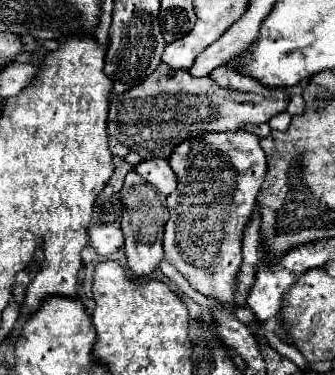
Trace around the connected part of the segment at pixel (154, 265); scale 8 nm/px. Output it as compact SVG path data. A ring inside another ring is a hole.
M131 171L125 177L125 185L121 189L121 201L129 211L127 211L127 217L123 217L121 229L125 235L127 265L137 279L149 277L153 271L157 271L159 263L163 259L163 231L165 231L163 227L169 219L165 199L167 197L163 197L163 193L159 193L159 189L155 189L151 183L143 181L143 177L139 177L135 171Z

